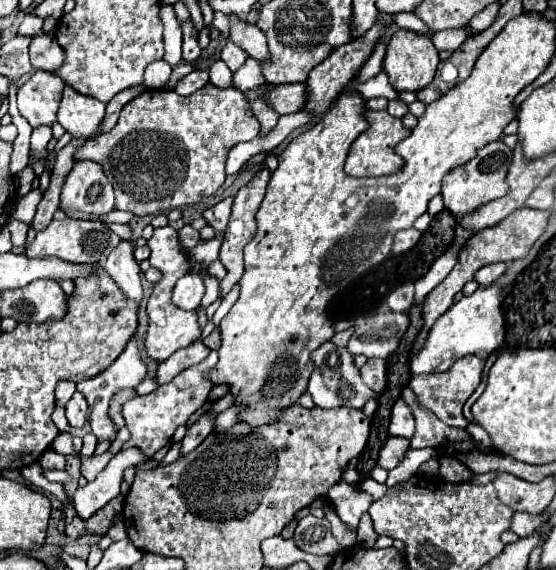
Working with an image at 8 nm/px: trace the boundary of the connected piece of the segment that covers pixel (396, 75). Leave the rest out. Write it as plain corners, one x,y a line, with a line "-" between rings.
398,29
392,39
386,45
386,57
384,57
384,73
390,79
390,85
396,91
418,91
424,89
436,73
440,59
438,59
438,51
432,45
430,35
420,35
414,31
406,31
406,29

